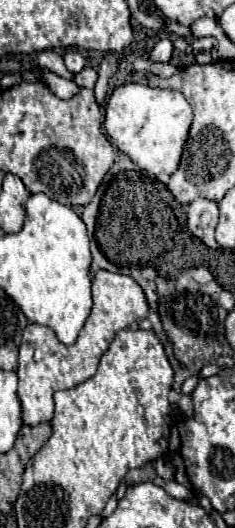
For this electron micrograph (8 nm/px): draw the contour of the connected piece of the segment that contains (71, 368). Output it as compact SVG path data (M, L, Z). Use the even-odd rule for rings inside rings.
M99 270L93 276L91 290L93 290L93 308L73 346L51 344L51 330L47 326L29 324L23 332L23 340L19 346L19 364L17 364L17 376L19 376L17 396L21 400L23 424L27 426L51 422L53 392L73 388L91 378L97 370L101 354L109 348L115 334L123 328L129 328L135 322L141 322L147 316L145 294L141 286L129 276Z

